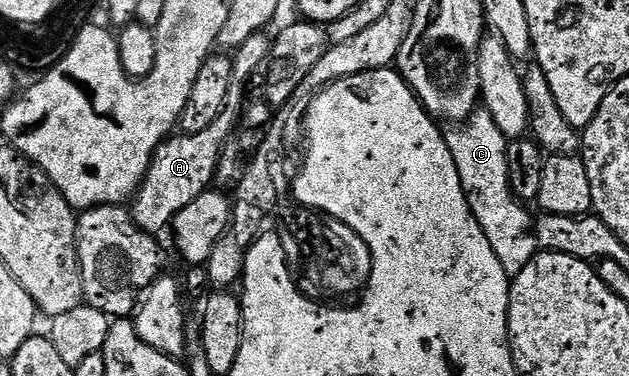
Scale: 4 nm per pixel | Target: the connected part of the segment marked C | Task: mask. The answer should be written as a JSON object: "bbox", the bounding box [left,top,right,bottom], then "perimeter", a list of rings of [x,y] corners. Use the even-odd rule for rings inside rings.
{"bbox":[445,108,539,279],"perimeter":[[[478,108],[467,120],[452,126],[445,133],[445,142],[455,159],[455,171],[459,171],[459,183],[467,195],[467,203],[495,251],[495,259],[503,263],[503,271],[510,279],[517,277],[527,263],[539,252],[535,221],[524,204],[513,196],[511,183],[507,179],[507,147],[510,138],[495,127],[495,119],[485,108]]]}

